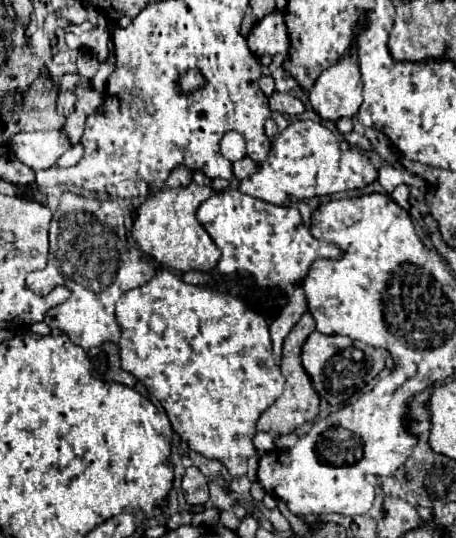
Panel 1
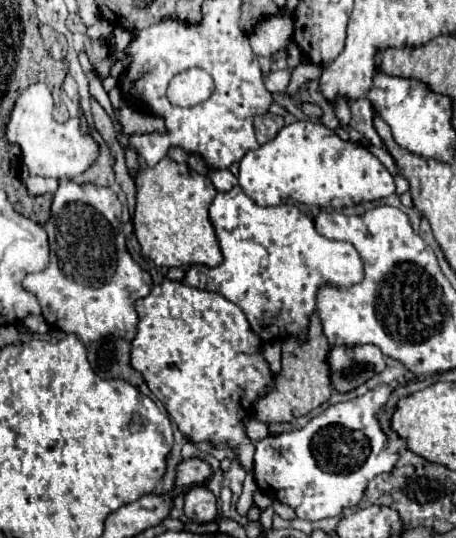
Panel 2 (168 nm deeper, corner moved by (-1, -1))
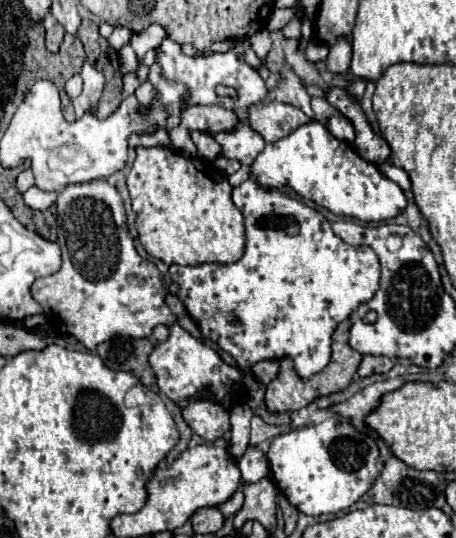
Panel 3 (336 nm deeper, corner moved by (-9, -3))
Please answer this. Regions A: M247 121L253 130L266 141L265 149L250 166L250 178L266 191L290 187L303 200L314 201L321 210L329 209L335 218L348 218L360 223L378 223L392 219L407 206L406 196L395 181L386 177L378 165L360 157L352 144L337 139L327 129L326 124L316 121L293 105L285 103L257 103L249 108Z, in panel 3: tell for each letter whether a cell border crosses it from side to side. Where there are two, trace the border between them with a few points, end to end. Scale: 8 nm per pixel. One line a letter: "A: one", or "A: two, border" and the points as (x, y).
A: two, border (313, 119), (300, 124), (289, 134), (266, 144)

